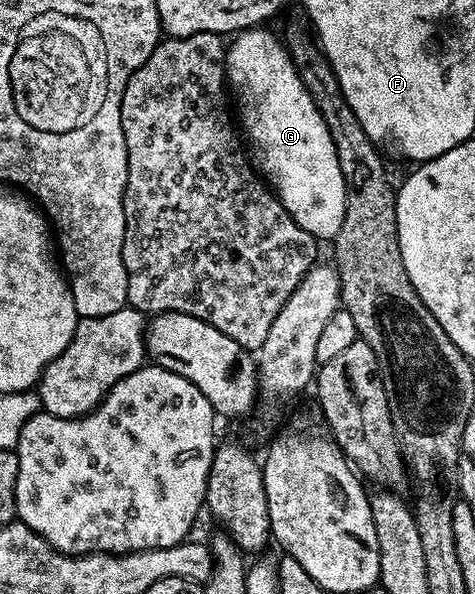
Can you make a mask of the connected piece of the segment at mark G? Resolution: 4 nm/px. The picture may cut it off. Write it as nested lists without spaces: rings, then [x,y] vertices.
[[[264,26],[247,28],[231,37],[224,53],[224,74],[227,87],[234,97],[234,104],[240,107],[238,124],[246,137],[250,149],[250,160],[257,173],[276,193],[282,206],[317,241],[331,241],[342,226],[346,210],[346,182],[342,178],[342,166],[338,166],[341,153],[336,149],[336,140],[328,129],[322,113],[316,109],[316,100],[304,85],[301,69],[294,66],[288,49],[279,35],[276,36]]]

